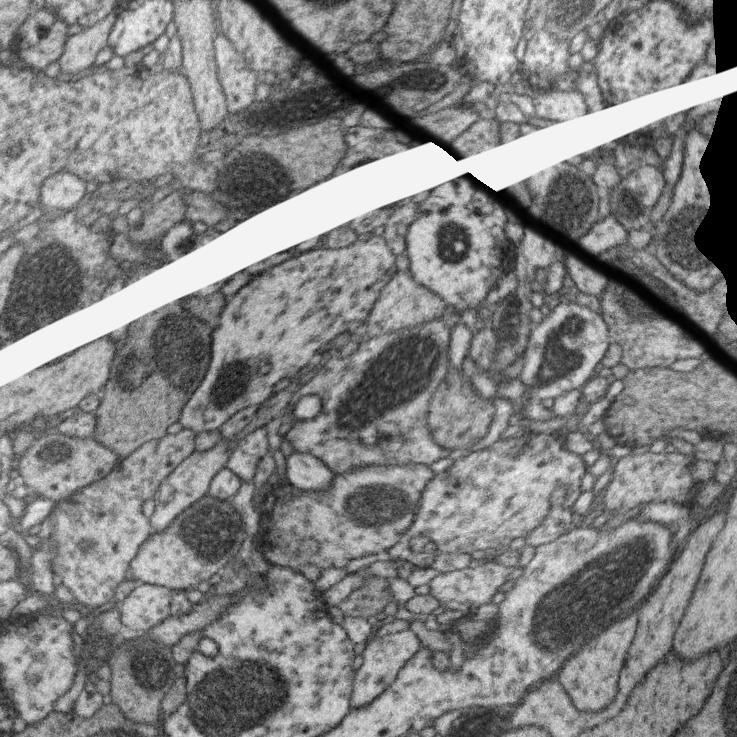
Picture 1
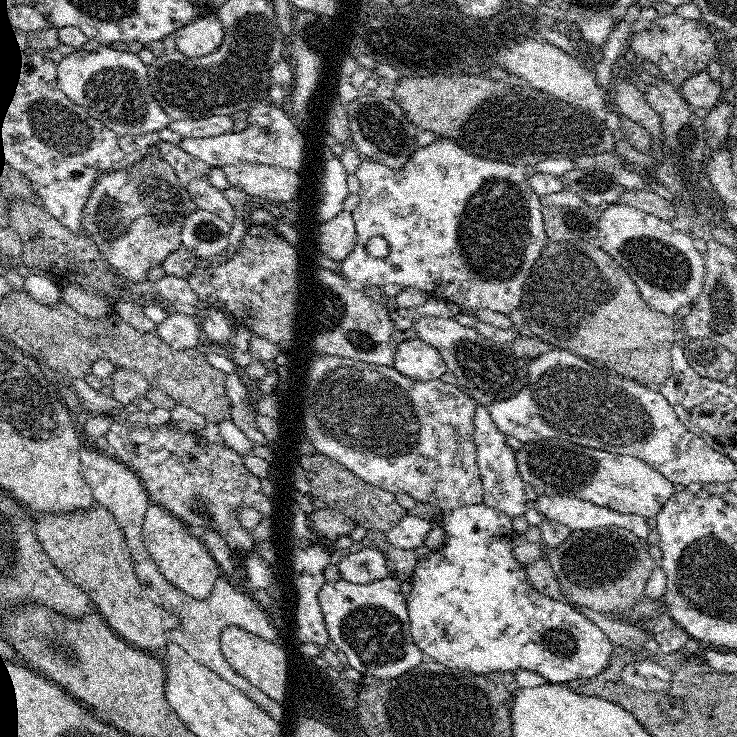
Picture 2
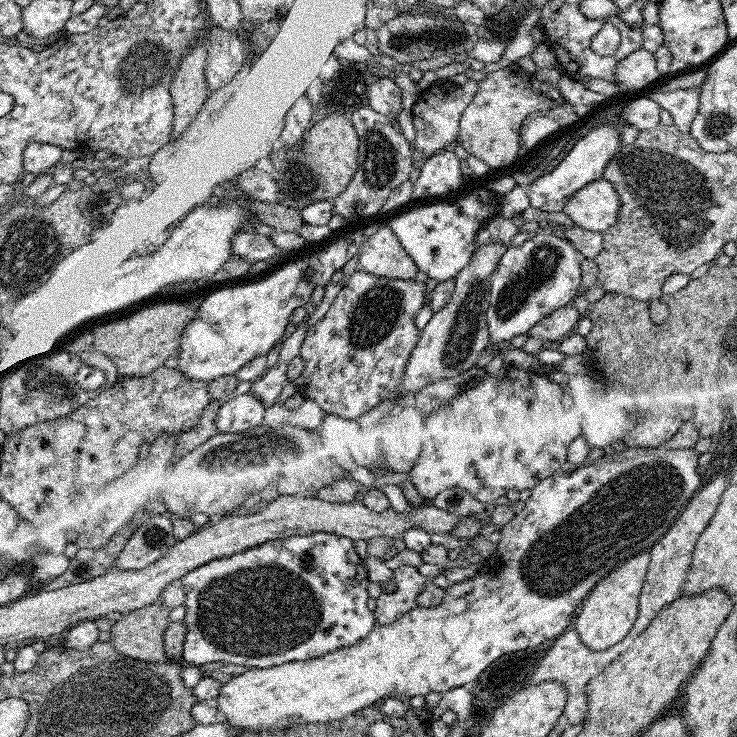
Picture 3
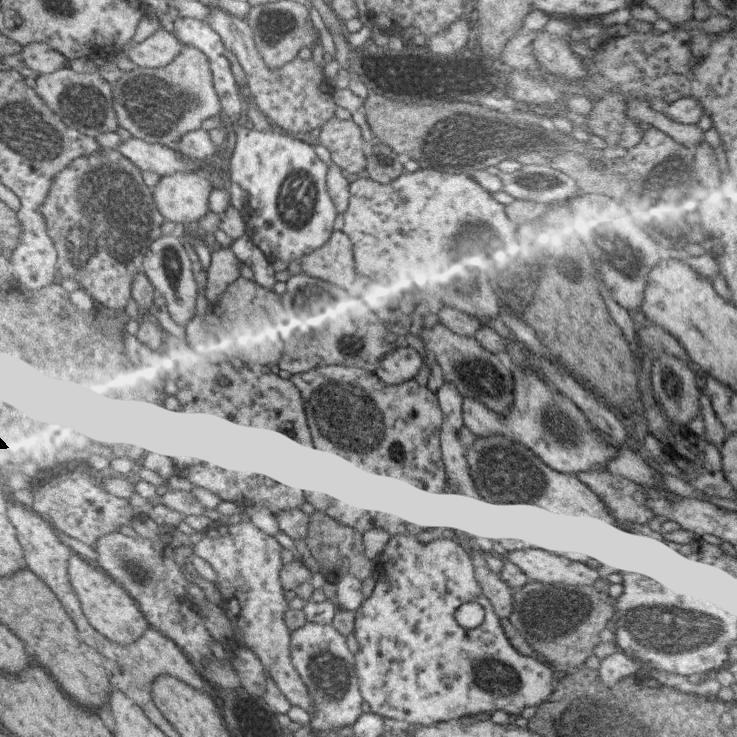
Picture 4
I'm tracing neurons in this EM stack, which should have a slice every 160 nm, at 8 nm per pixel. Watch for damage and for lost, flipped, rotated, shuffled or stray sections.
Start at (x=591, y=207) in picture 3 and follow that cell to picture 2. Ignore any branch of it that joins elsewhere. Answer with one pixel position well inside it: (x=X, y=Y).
(x=276, y=184)

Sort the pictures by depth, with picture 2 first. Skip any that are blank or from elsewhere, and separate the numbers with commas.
2, 4, 1, 3

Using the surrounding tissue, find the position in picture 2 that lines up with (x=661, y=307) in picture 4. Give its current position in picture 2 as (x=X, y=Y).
(x=703, y=312)

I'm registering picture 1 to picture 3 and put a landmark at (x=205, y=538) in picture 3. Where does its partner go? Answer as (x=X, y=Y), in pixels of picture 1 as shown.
(x=195, y=608)

